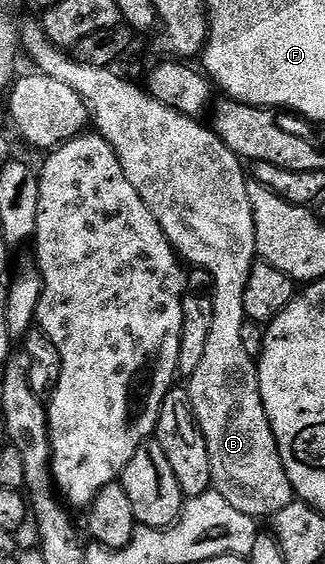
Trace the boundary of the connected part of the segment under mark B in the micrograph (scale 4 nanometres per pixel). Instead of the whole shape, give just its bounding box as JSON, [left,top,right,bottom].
[19,20,295,519]

